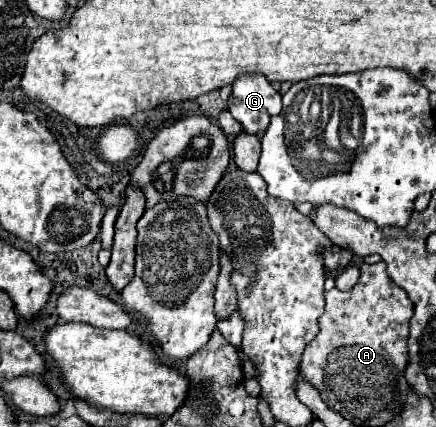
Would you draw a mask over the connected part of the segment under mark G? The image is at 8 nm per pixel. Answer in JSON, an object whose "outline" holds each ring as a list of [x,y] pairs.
{"outline":[[[240,74],[232,84],[228,110],[248,134],[260,134],[268,128],[270,118],[282,110],[282,96],[266,76]]]}

